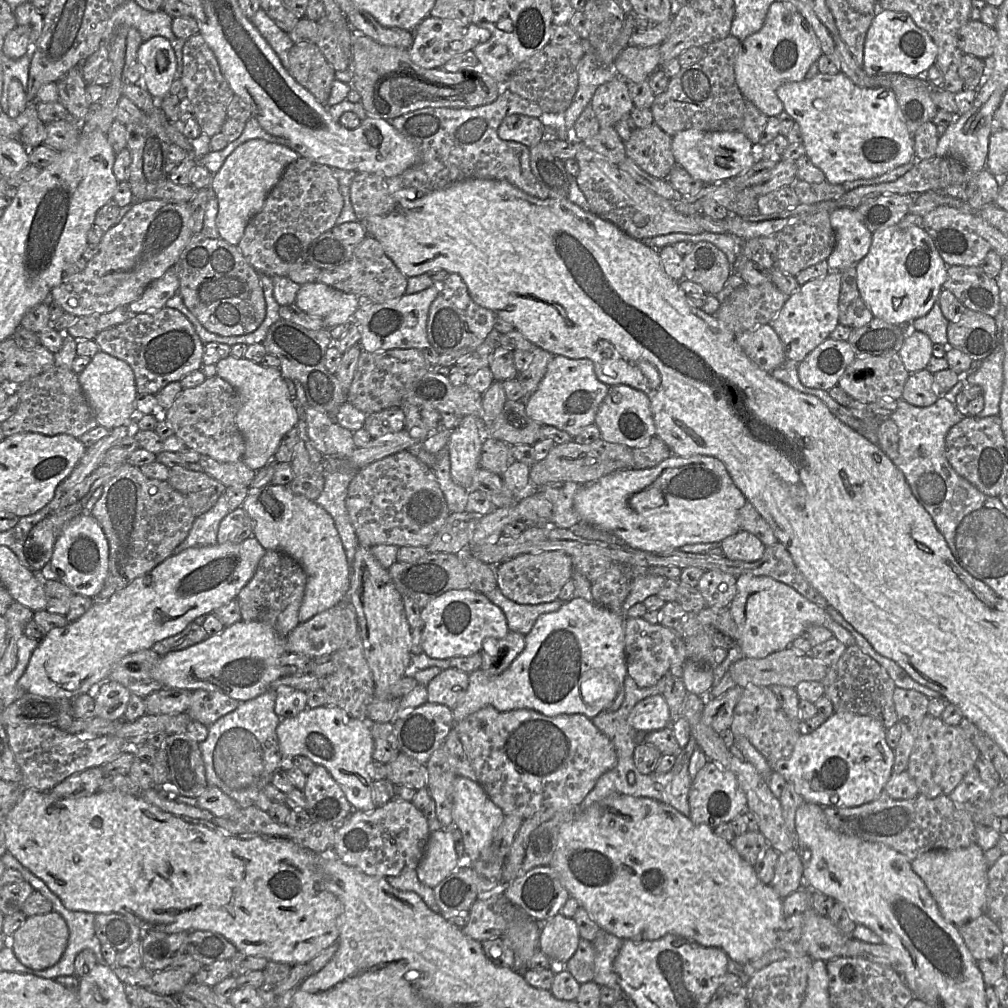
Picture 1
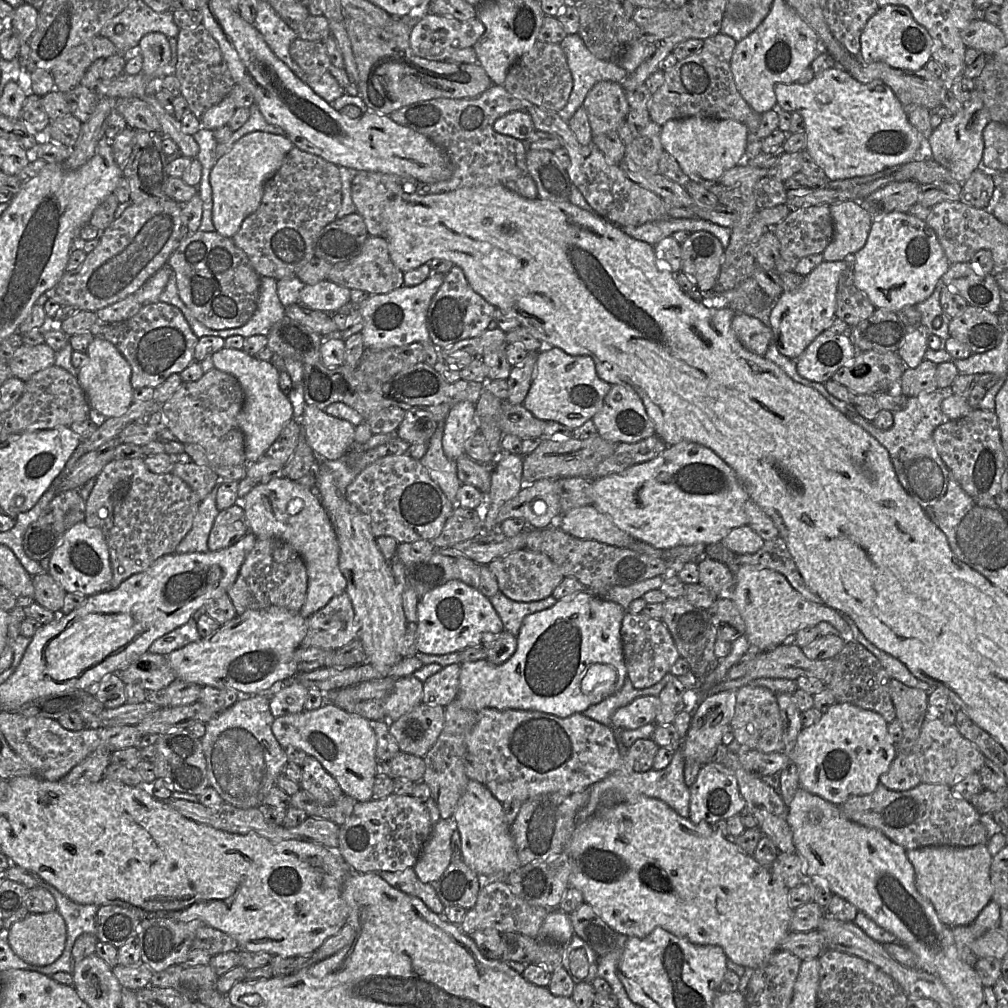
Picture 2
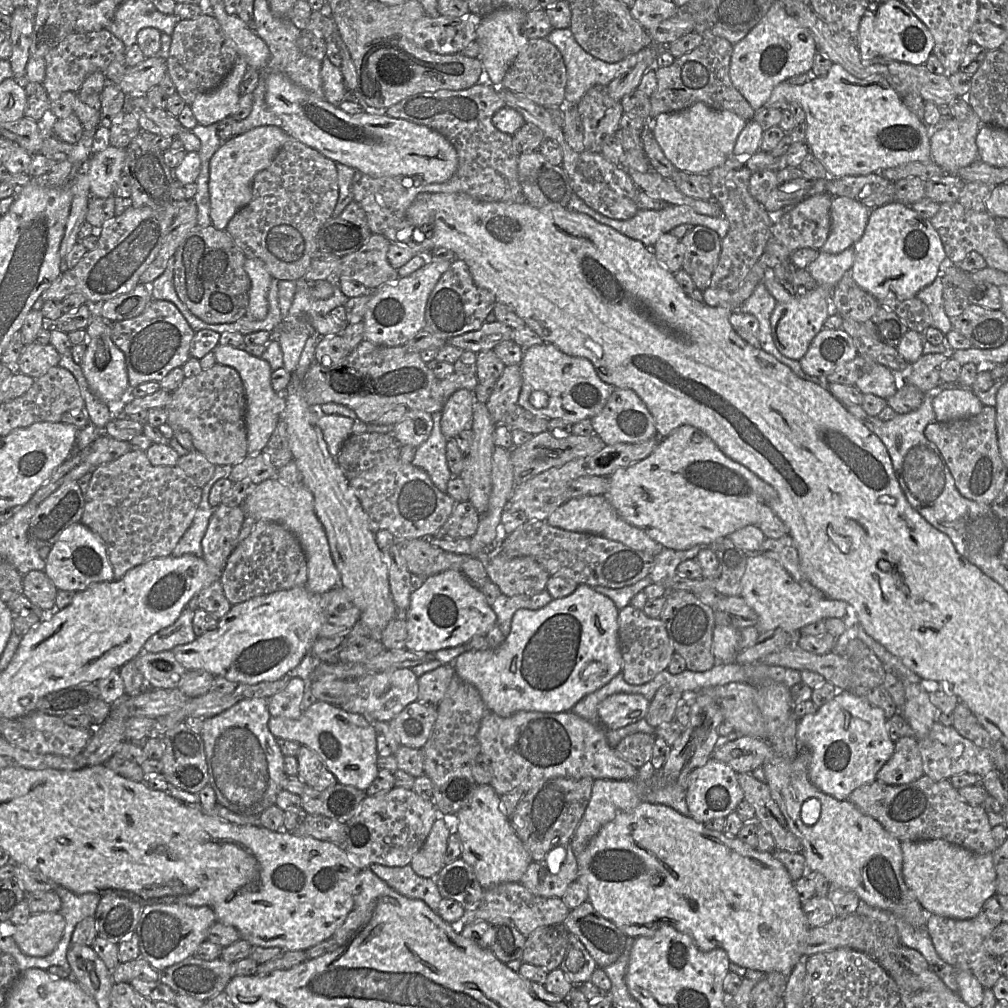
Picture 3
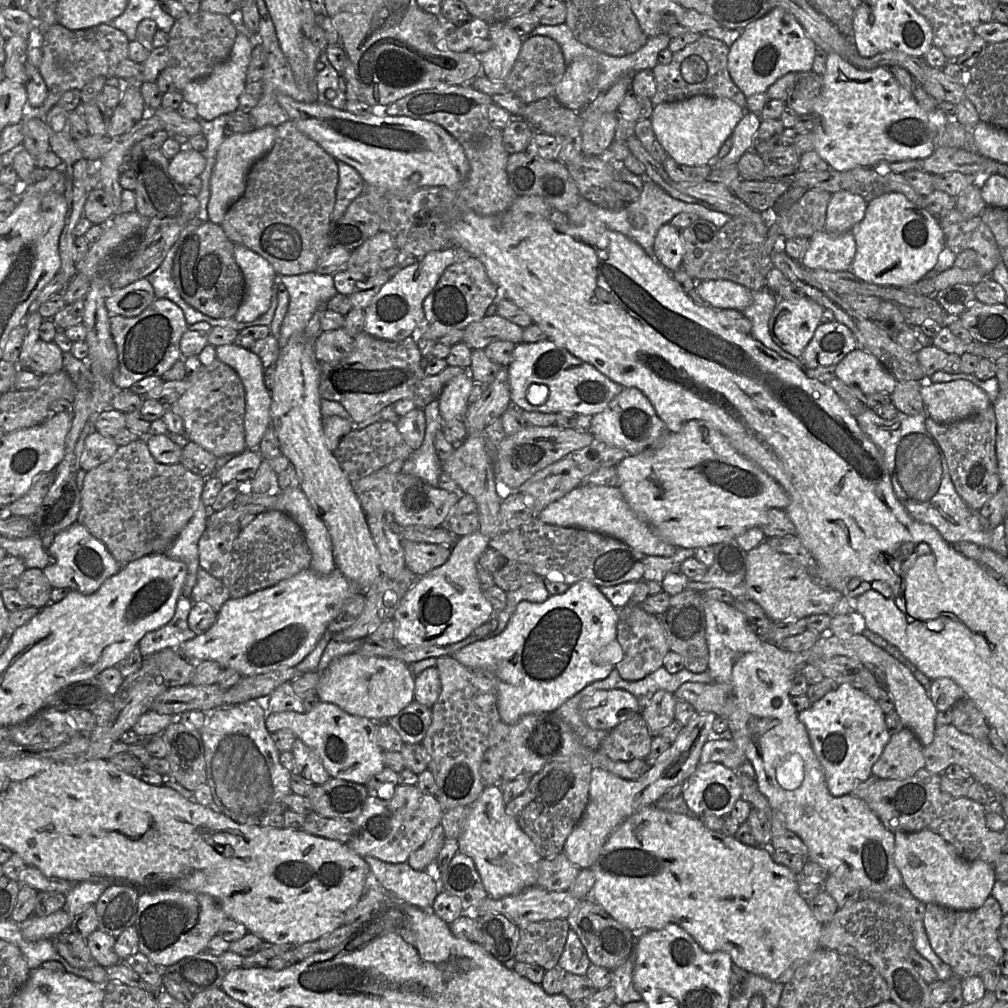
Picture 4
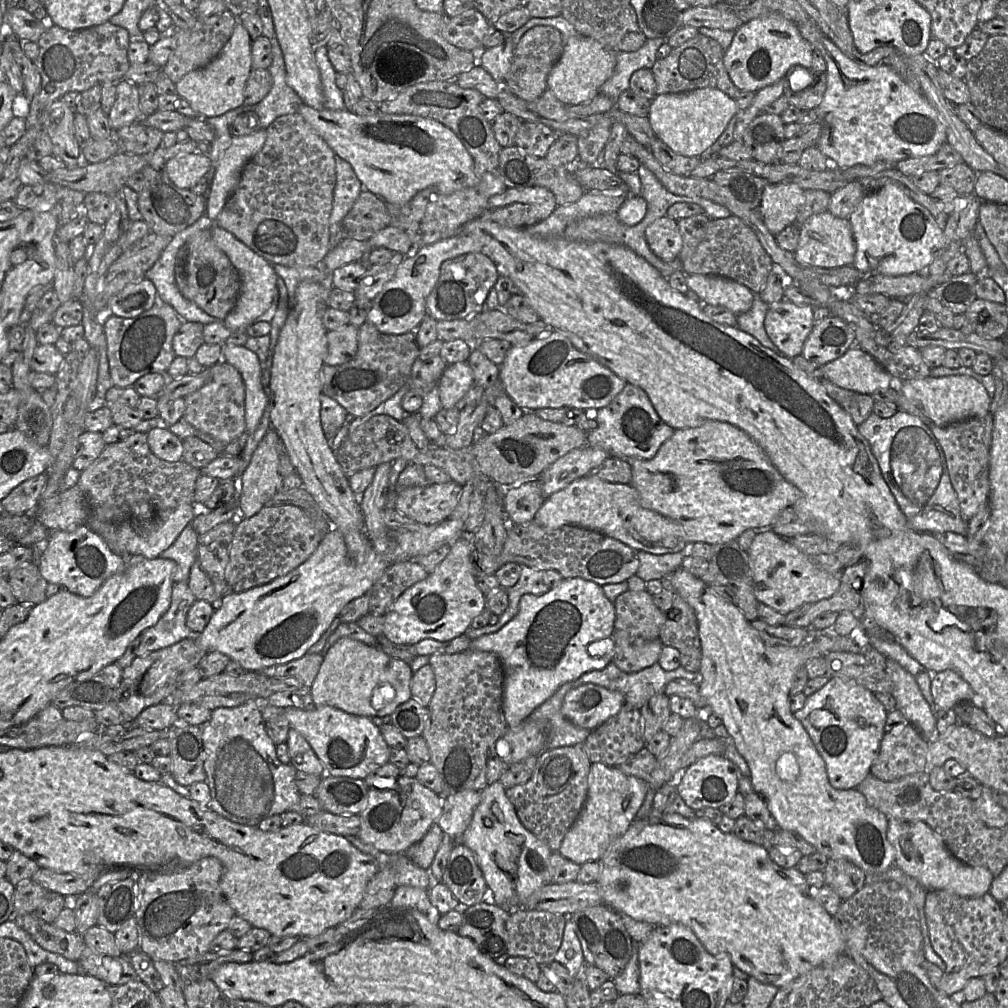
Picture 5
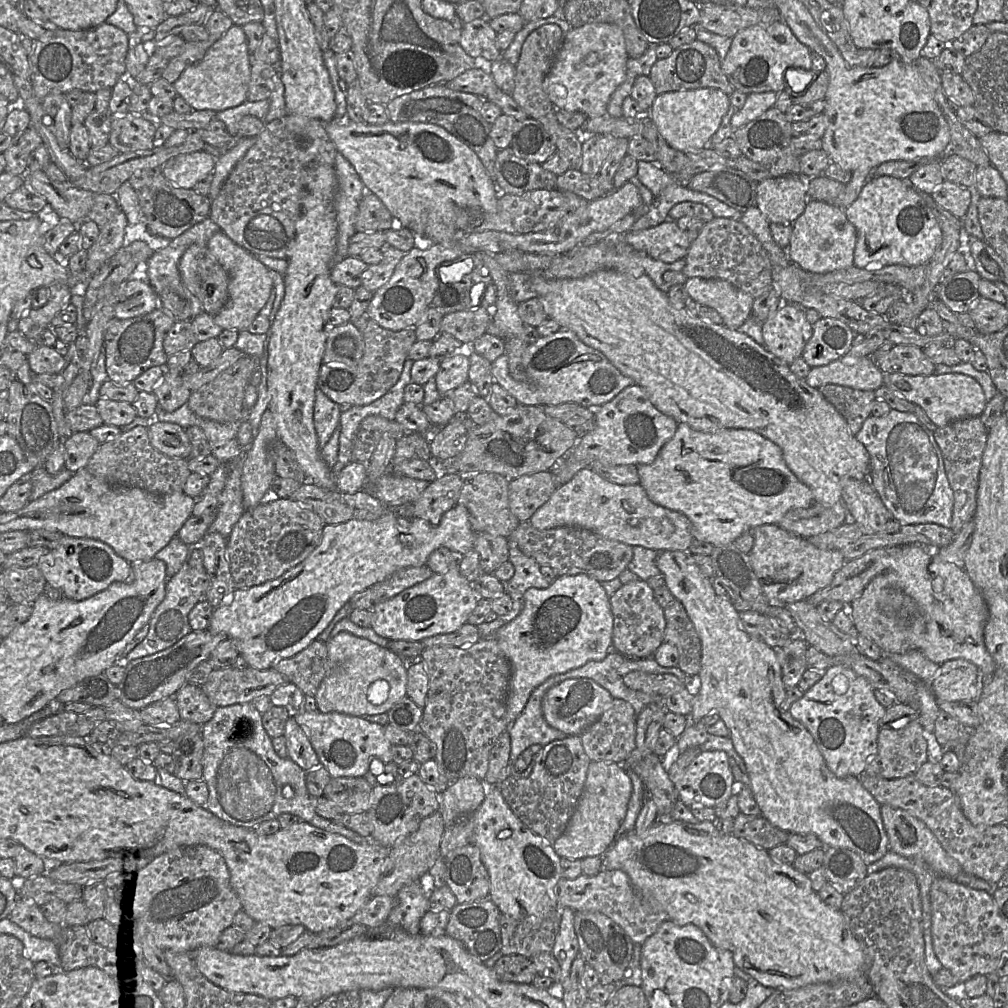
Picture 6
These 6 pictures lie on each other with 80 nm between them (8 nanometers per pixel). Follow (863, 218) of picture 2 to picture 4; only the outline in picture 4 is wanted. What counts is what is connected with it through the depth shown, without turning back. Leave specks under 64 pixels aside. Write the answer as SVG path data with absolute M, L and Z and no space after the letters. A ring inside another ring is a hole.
M840 191L831 195L824 229L831 234L851 231L865 216L867 202L859 195Z

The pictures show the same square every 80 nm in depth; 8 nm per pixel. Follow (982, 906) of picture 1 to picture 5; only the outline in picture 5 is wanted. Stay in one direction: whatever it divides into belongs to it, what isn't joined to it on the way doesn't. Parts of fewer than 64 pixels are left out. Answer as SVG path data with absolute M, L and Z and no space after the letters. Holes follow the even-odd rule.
M888 820L887 839L895 852L895 864L926 890L946 890L961 897L980 897L989 892L994 875L985 867L970 866L957 859L942 838L923 821Z

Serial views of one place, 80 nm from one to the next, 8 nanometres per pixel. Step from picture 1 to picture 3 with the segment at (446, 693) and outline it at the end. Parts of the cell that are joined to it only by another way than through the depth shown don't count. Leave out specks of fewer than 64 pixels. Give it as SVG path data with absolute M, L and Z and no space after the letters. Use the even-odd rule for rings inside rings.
M441 665L421 675L418 678L418 701L437 706L444 698L455 675L456 672L452 665Z

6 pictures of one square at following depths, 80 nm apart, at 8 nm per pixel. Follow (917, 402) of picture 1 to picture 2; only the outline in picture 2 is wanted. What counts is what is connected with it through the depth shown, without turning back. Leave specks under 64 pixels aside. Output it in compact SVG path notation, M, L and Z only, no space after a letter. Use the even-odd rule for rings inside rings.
M924 359L916 368L907 368L901 379L902 394L916 397L938 389L937 367L934 362Z

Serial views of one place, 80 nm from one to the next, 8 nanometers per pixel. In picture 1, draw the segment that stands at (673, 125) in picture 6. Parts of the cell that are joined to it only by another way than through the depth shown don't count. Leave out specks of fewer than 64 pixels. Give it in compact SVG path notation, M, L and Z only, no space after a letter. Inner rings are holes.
M687 129L672 136L671 142L676 164L704 184L724 182L748 171L755 163L751 147L750 140L740 131L707 132Z

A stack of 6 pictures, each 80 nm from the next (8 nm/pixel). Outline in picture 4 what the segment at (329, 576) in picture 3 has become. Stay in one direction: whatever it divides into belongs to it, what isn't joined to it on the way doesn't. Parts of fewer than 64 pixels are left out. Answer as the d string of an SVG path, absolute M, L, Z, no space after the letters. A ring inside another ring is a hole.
M300 488L280 491L274 510L290 515L301 527L311 552L310 569L327 576L336 569L332 541L324 522Z

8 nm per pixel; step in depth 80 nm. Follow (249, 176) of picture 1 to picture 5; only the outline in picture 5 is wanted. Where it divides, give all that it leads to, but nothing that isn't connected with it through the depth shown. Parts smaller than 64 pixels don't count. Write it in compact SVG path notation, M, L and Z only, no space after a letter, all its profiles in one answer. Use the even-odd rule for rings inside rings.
M264 128L250 135L232 137L216 168L206 201L205 214L212 221L216 220L236 189L246 163L263 148L266 137Z

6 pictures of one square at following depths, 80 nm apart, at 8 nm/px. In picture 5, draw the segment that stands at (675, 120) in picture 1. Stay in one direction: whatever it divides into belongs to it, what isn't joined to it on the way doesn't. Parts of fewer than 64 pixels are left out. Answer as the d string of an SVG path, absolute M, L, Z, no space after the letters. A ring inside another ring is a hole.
M701 34L673 48L667 57L657 59L651 68L656 95L715 88L736 100L741 91L733 84L724 67L724 54L725 51L716 40Z

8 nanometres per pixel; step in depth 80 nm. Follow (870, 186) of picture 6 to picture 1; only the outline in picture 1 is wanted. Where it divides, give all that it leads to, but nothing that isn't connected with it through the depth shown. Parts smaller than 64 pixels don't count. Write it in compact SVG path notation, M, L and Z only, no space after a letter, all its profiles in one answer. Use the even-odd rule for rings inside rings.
M894 225L873 234L868 254L856 264L857 286L874 317L900 325L932 309L947 279L948 267L924 228Z

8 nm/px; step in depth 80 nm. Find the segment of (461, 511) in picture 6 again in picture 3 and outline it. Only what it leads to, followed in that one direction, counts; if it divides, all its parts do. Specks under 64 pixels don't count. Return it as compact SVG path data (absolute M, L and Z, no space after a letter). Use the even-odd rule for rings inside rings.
M299 586L251 598L233 605L213 630L197 637L189 644L176 646L171 651L187 671L202 669L214 677L224 677L237 684L254 685L279 680L300 664L319 638L325 609L332 597L333 590L324 594L315 594L310 592L306 586Z

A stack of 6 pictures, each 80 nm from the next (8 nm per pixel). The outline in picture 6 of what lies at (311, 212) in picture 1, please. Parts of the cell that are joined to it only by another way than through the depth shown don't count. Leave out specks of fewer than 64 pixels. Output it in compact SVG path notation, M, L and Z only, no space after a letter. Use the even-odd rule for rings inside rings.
M286 115L265 124L263 131L256 137L255 144L247 151L245 156L236 164L231 171L227 180L223 184L219 195L211 201L210 219L217 224L225 234L230 237L236 244L245 248L254 255L264 255L277 259L287 260L289 251L291 250L296 237L296 225L300 218L307 213L310 208L316 206L327 206L327 211L330 211L337 186L337 177L335 179L331 166L335 168L335 155L337 149L335 144L328 136L324 122L317 119L309 119L299 115Z

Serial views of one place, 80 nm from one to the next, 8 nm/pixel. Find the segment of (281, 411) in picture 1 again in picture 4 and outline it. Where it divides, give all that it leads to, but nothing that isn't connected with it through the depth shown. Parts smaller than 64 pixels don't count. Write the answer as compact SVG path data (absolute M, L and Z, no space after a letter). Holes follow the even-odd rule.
M235 344L216 347L217 360L229 365L239 376L245 389L245 443L248 450L258 449L260 442L271 424L270 405L271 394L264 383L264 366L258 355L251 350Z

